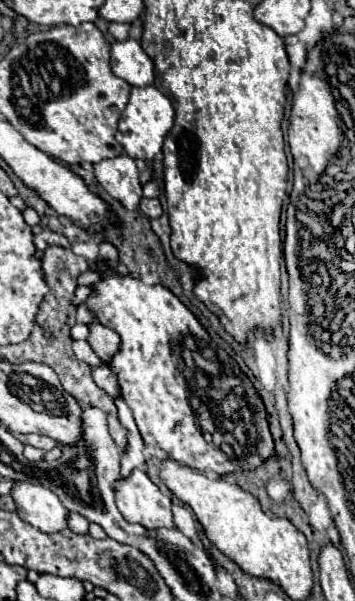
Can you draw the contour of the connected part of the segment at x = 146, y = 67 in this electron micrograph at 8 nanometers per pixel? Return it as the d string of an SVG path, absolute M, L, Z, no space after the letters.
M137 40L113 42L111 46L111 72L131 86L149 86L155 80L153 60L145 54Z

